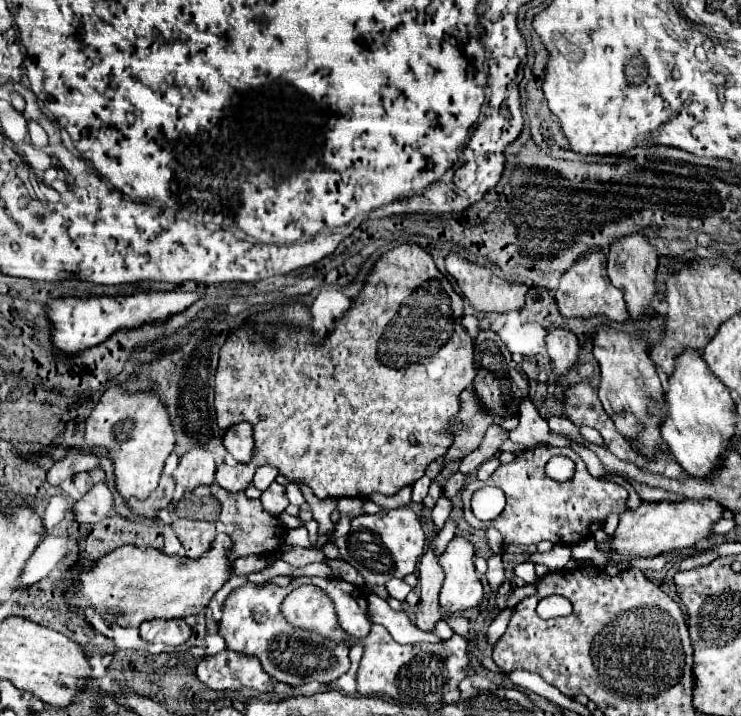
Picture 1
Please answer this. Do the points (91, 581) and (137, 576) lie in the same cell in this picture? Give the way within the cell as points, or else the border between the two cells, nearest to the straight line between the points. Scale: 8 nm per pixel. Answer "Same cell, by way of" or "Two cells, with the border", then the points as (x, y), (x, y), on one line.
Same cell, by way of (114, 575)

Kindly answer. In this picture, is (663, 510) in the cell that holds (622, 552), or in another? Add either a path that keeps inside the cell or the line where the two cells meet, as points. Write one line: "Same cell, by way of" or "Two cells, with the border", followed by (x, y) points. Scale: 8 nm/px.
Same cell, by way of (639, 531)

